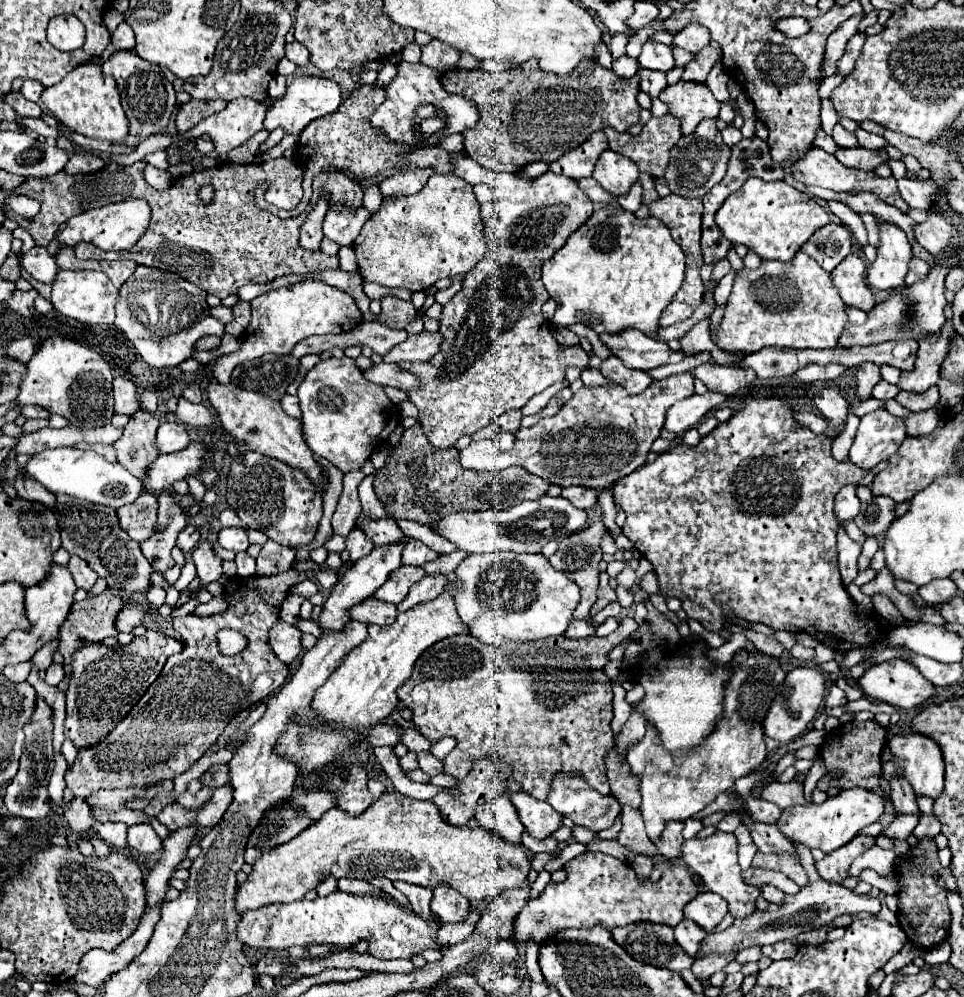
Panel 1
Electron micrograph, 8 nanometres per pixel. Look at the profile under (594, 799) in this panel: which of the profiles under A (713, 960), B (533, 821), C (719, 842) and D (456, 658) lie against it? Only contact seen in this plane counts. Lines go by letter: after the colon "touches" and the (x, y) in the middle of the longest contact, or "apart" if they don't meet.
A: apart
B: touches (554, 808)
C: apart
D: touches (582, 777)

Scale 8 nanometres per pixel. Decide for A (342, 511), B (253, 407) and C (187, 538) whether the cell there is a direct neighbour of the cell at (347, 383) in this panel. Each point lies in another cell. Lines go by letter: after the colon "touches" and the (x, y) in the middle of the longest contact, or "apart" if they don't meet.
A: touches (352, 470)
B: touches (305, 441)
C: apart

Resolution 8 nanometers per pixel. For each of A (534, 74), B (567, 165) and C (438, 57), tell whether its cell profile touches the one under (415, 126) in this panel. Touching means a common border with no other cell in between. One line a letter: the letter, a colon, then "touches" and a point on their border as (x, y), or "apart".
A: touches (463, 96)
B: apart
C: touches (430, 66)

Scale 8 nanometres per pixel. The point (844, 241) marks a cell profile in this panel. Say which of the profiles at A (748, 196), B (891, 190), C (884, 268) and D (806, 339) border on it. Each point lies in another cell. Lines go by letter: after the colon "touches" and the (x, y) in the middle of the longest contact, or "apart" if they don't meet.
A: touches (812, 233)
B: apart
C: apart
D: touches (815, 260)

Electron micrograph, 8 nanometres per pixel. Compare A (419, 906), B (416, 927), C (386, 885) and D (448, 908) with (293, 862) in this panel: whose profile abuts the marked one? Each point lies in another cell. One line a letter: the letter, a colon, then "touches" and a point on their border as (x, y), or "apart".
A: touches (414, 883)
B: touches (272, 903)
C: touches (381, 876)
D: touches (455, 890)

